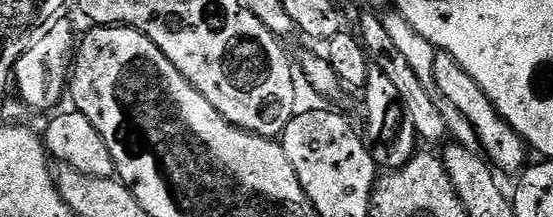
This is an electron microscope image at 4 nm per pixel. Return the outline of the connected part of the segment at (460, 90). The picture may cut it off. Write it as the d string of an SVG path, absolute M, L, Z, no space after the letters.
M441 51L435 55L432 72L436 77L436 87L440 91L440 95L444 95L444 99L448 99L448 103L452 103L458 108L460 115L464 115L467 123L474 128L474 134L478 137L485 160L495 170L503 169L506 173L515 172L514 174L517 174L527 164L528 146L521 135L496 112L494 104L488 99L488 95L484 95L484 91L478 86L476 79L472 79L472 75L468 75L468 71L464 71L464 67L460 67L456 63L456 59L452 59L452 55Z

